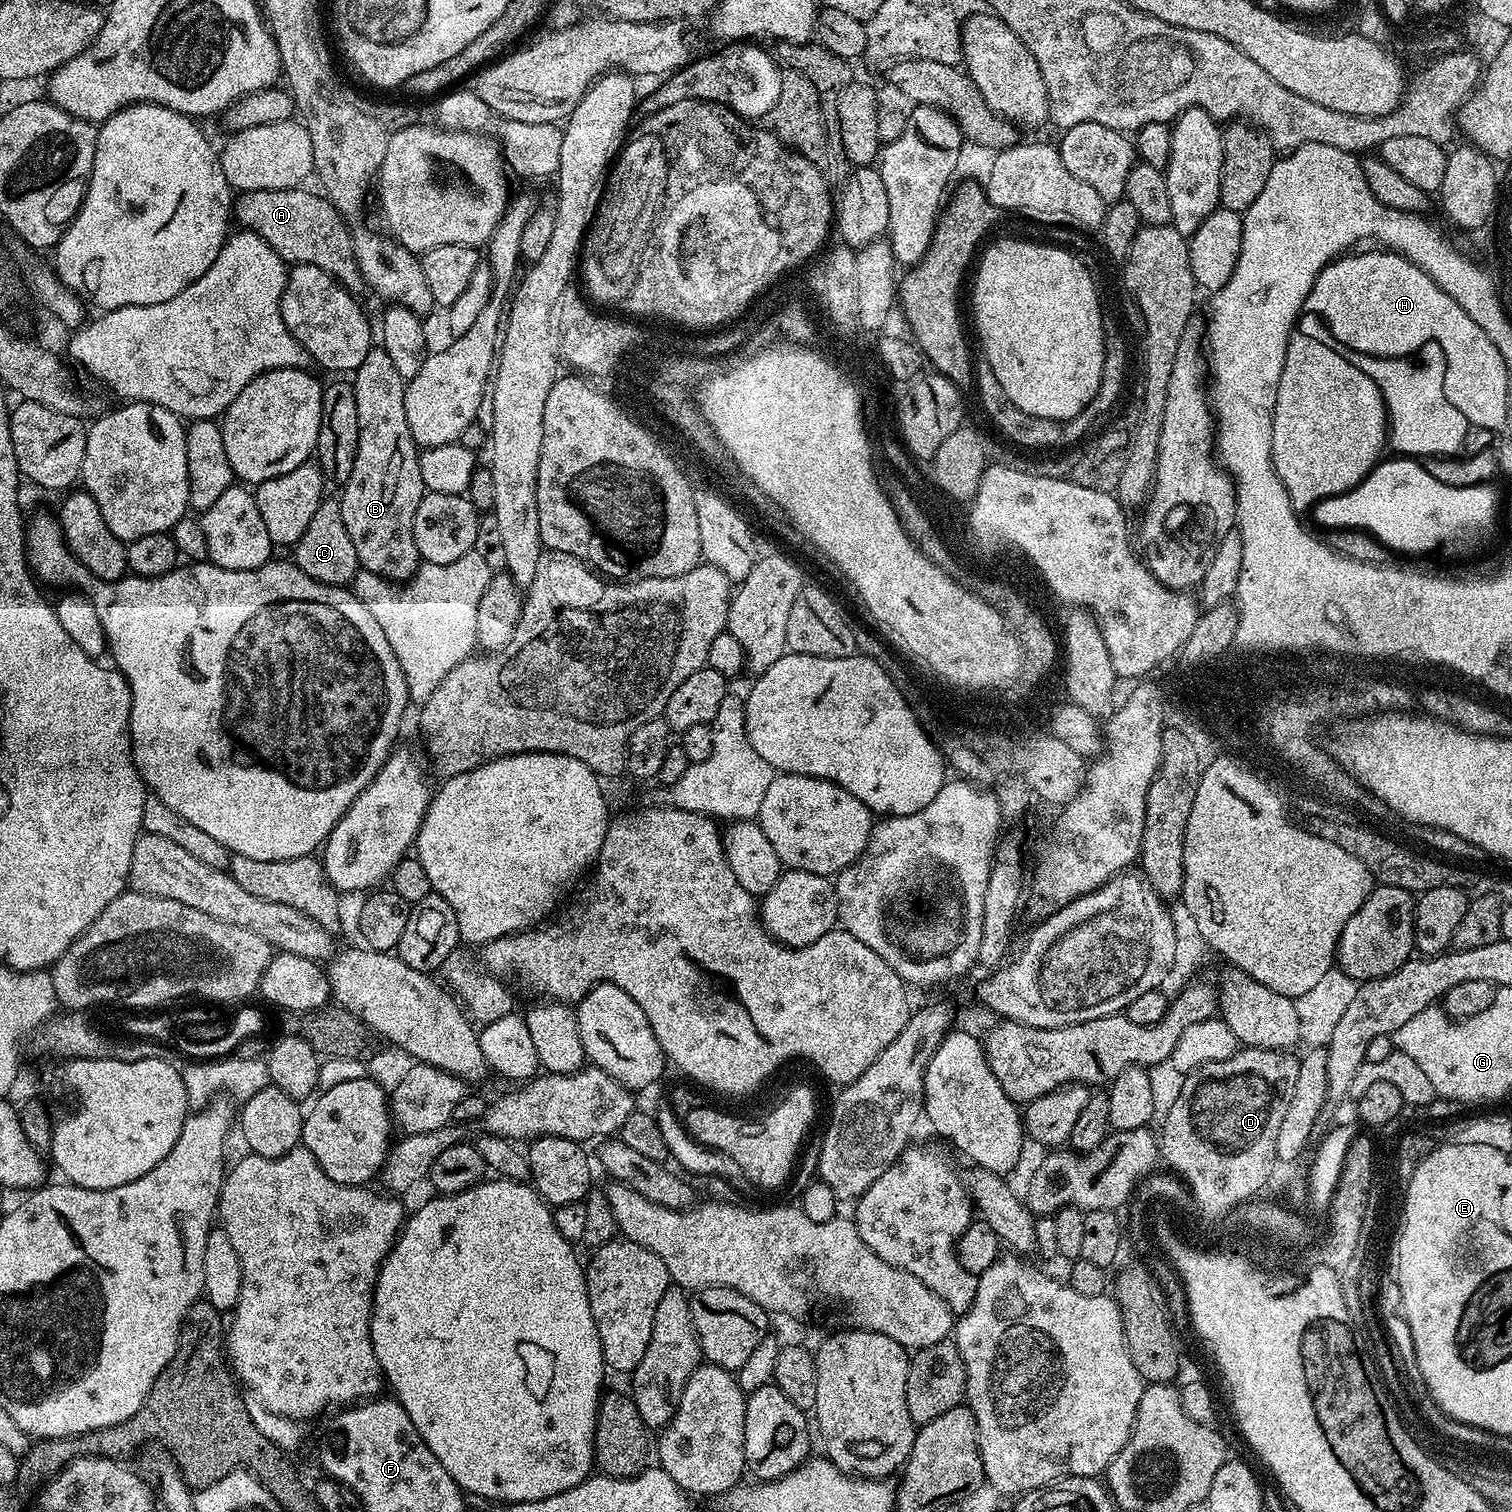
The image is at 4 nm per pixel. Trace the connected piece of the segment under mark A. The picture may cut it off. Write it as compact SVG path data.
M307 187L283 188L282 190L254 190L253 192L242 192L234 200L234 220L241 229L258 234L281 256L289 265L309 264L326 270L336 281L345 288L347 292L360 294L365 291L366 285L360 267L356 261L356 251L352 245L352 232L348 228L349 221L341 216L340 211L328 197L319 191L307 192Z

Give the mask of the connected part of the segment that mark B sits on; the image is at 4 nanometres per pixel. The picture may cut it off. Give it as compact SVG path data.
M374 346L366 354L362 366L356 368L351 385L354 402L358 406L358 450L354 470L350 470L350 478L342 485L341 492L344 493L338 496L342 522L346 522L350 542L354 542L363 571L378 574L383 580L407 582L422 563L418 546L414 546L414 510L418 510L418 502L422 502L426 489L420 473L418 445L406 422L406 381L398 374L394 362L390 362L390 354L386 354L382 346Z

